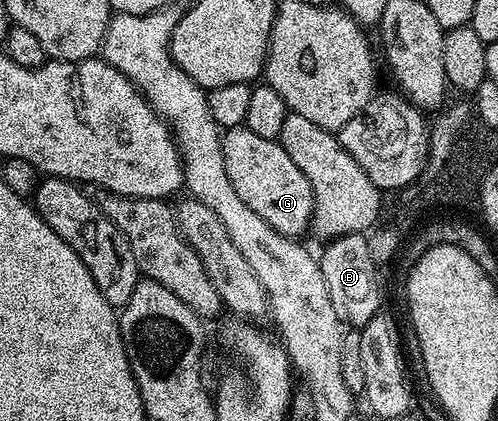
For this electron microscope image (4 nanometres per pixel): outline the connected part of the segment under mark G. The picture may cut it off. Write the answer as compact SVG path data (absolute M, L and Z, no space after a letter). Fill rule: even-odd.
M237 125L221 134L223 163L227 167L227 179L235 187L235 195L259 215L275 231L285 237L300 238L301 232L310 228L313 219L313 192L307 175L295 167L291 155L283 151L280 140L262 139L255 131Z

